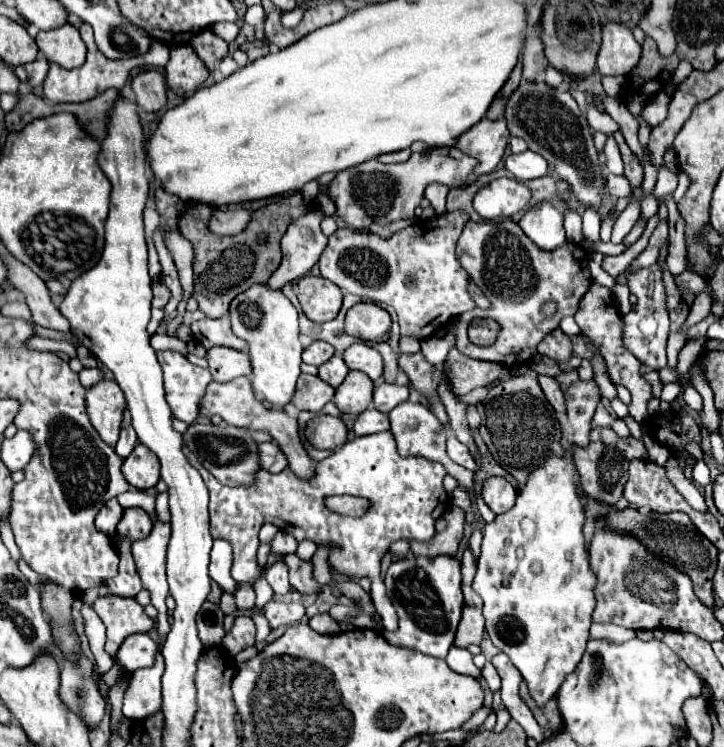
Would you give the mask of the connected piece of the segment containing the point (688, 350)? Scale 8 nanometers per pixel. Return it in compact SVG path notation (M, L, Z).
M694 337L694 339L690 339L684 347L682 347L682 351L680 351L680 357L678 357L678 371L686 377L686 381L690 383L690 379L688 379L688 369L690 369L690 365L694 363L694 359L698 357L698 353L700 353L700 349L702 349L702 345L708 341L708 337Z

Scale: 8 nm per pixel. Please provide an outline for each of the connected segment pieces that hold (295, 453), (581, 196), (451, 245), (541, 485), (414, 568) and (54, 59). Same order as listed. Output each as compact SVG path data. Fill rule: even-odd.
M238 377L230 383L216 383L216 381L210 381L210 385L206 387L206 393L200 401L200 417L206 415L206 417L212 417L212 415L220 415L228 425L234 425L234 427L242 427L242 429L248 429L248 431L266 431L270 433L272 441L278 443L278 447L282 449L282 453L286 455L288 459L288 467L298 475L298 477L312 477L314 475L314 467L312 467L312 459L306 455L302 443L300 443L300 437L298 437L298 423L296 419L288 417L284 411L274 411L274 409L268 409L264 407L256 397L254 397L254 391L252 391L252 385L250 385L250 379L248 377Z
M522 81L506 105L506 121L514 137L522 137L528 147L550 161L550 173L570 181L574 197L584 207L596 207L604 219L612 211L612 201L602 201L602 173L592 141L592 129L566 89L550 89L546 83Z
M452 211L426 223L418 221L390 239L342 227L330 237L318 261L320 275L364 301L392 305L398 313L400 333L426 339L458 313L476 309L468 293L470 277L456 259L456 243L466 221L466 213ZM410 277L414 279L414 287L404 285Z
M552 457L544 467L530 473L530 481L520 489L516 505L498 515L484 529L482 553L474 577L474 591L484 599L486 631L490 641L510 657L514 667L522 673L532 699L538 705L550 701L564 679L574 671L588 643L590 617L594 611L594 573L590 573L588 555L584 551L584 509L578 499L578 475L572 457Z
M452 555L436 557L406 557L390 565L386 577L386 595L390 597L400 627L384 637L398 647L414 649L430 657L444 659L454 645L456 627L462 613L462 589L460 589L460 561Z
M70 23L52 31L40 31L36 43L50 63L58 63L64 69L80 67L86 59L86 45L80 39L78 29Z

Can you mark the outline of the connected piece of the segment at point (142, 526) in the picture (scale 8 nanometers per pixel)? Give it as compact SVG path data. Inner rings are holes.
M132 507L126 509L116 531L120 537L128 537L130 541L138 541L138 539L146 539L150 535L152 529L152 521L148 517L148 513L144 509Z

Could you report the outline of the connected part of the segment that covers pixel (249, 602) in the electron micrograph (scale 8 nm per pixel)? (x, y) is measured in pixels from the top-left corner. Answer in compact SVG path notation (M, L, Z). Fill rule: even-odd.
M242 585L235 593L236 605L240 609L251 609L255 604L256 595L250 585Z

